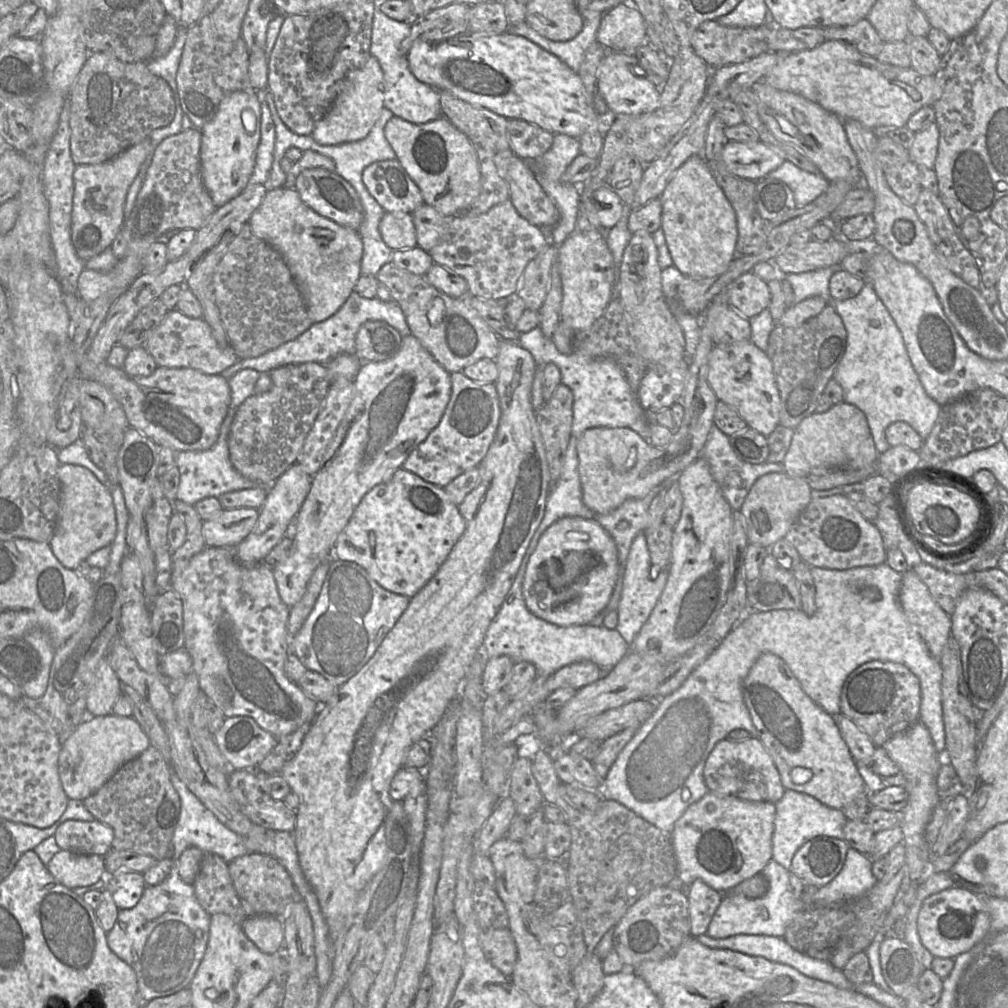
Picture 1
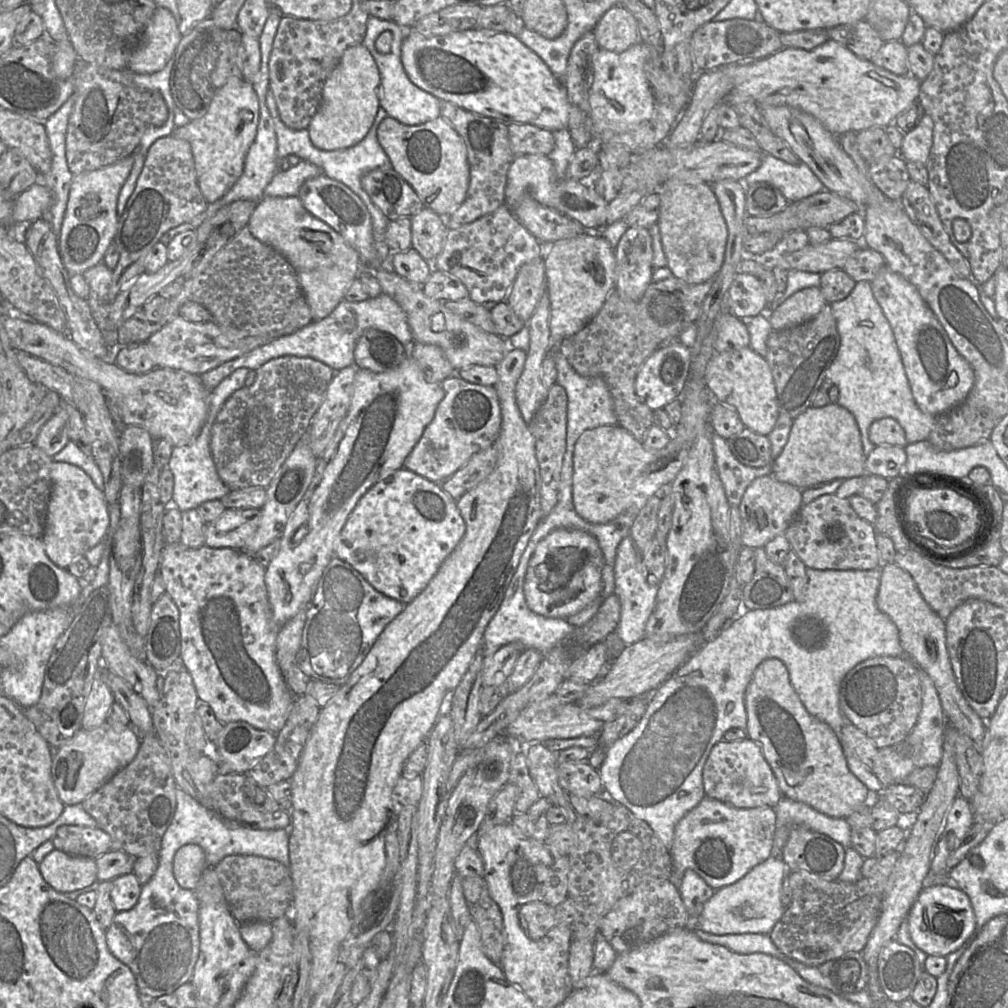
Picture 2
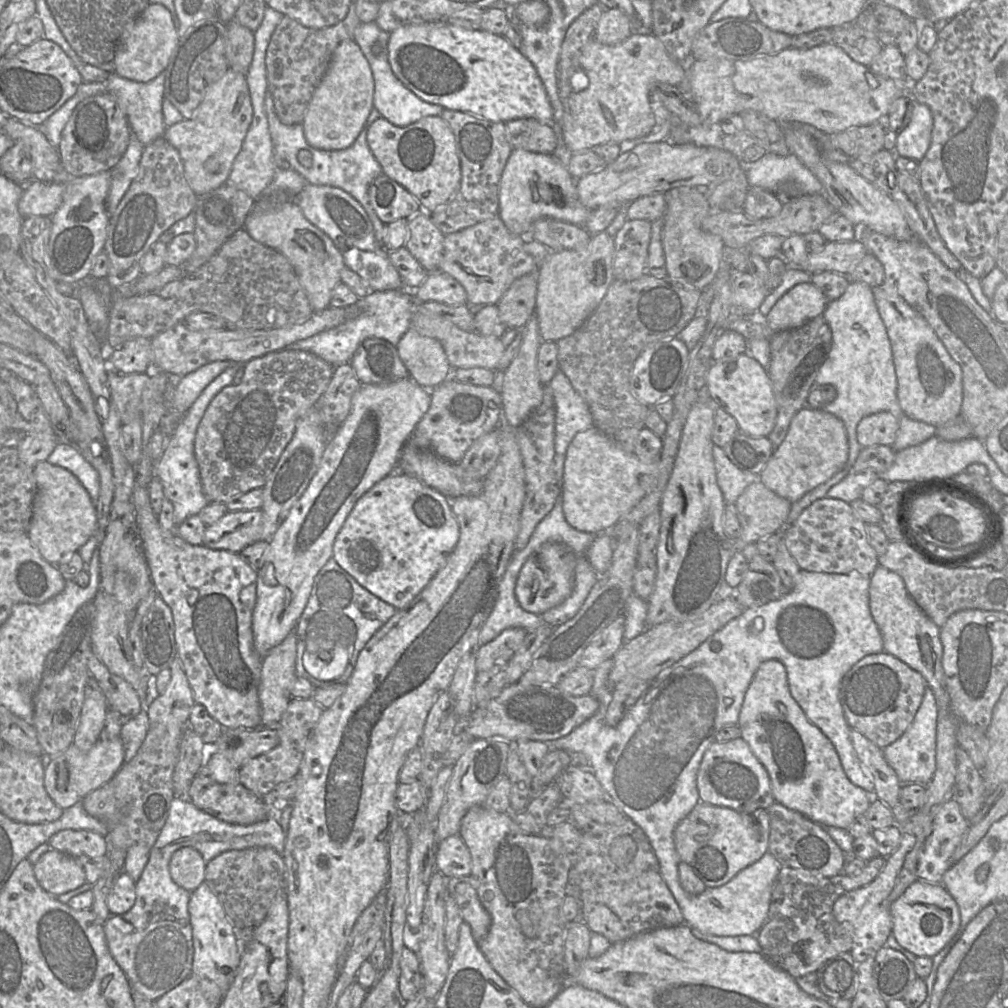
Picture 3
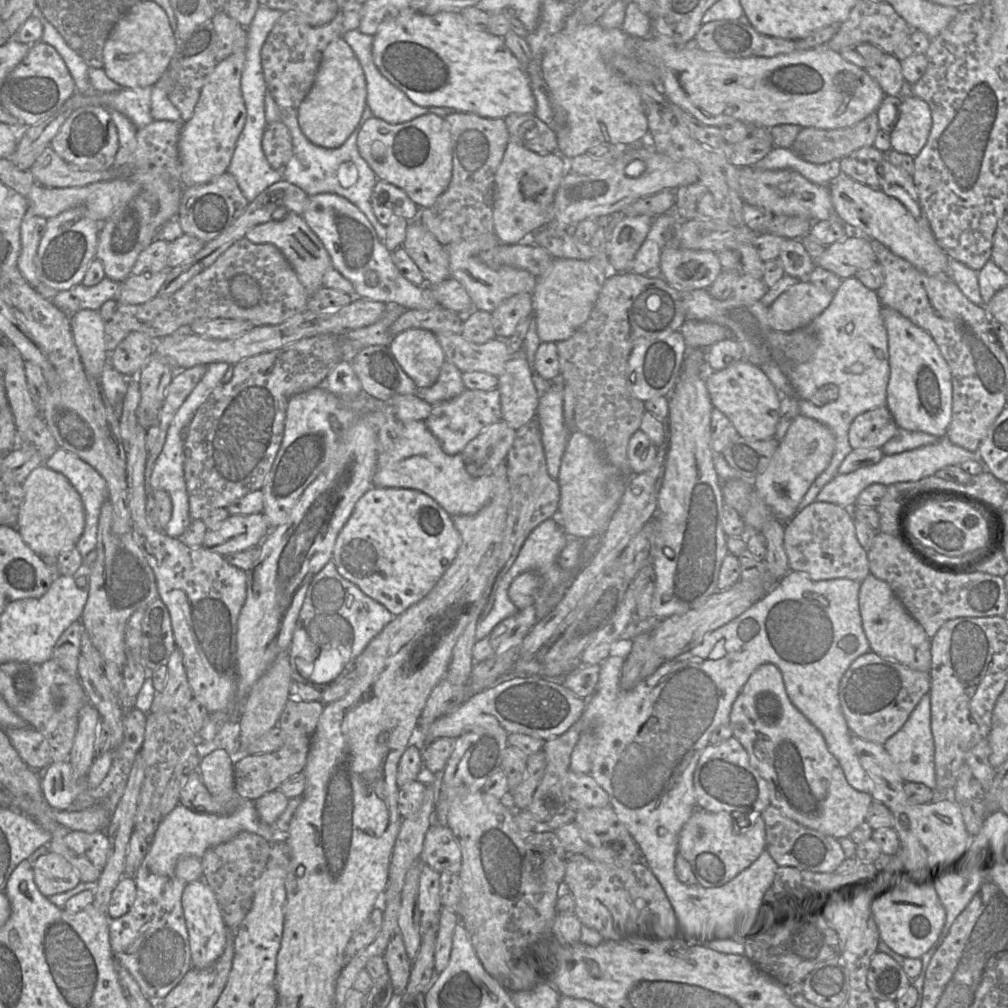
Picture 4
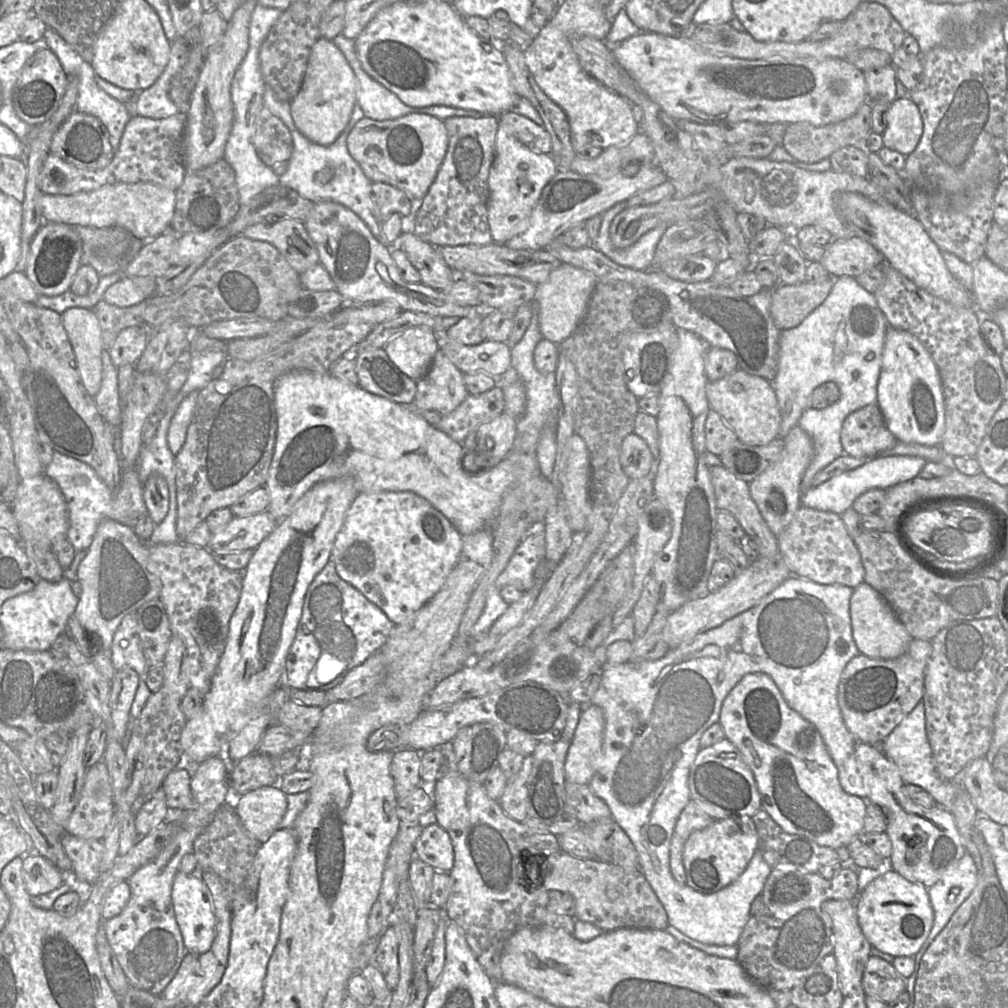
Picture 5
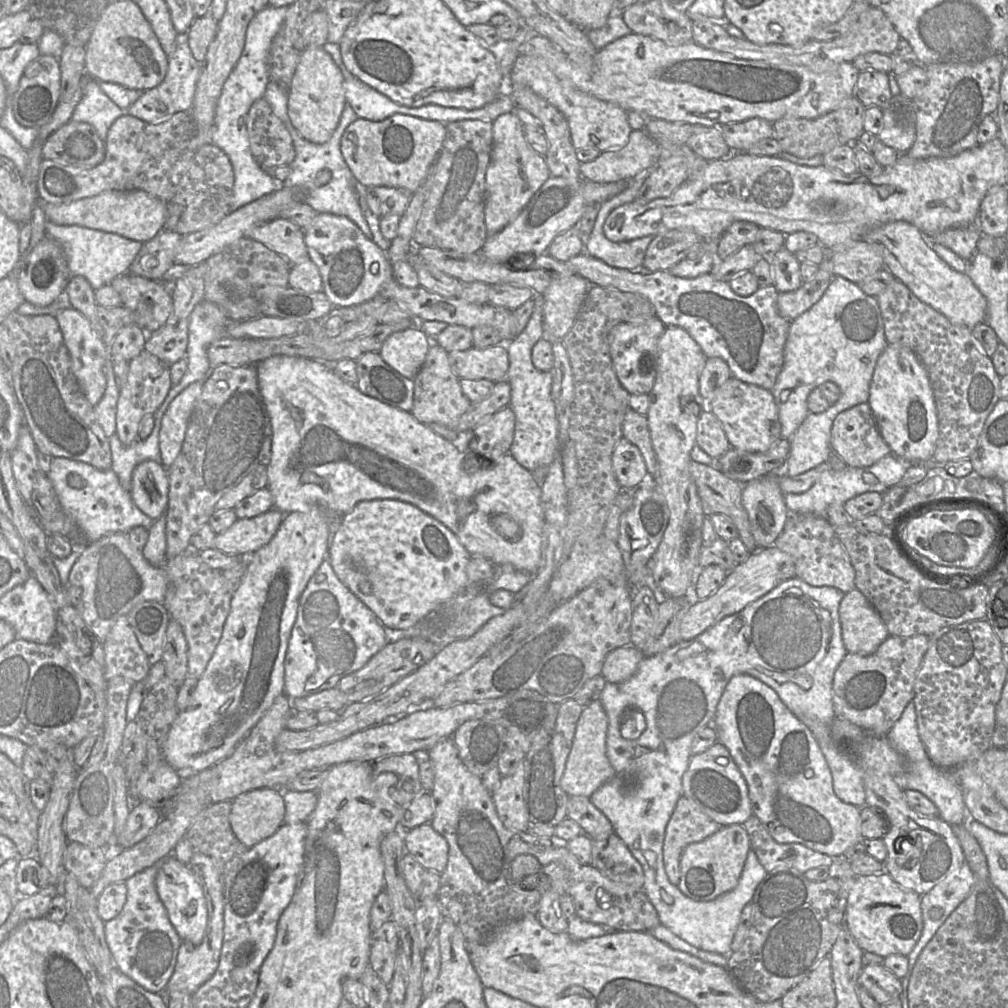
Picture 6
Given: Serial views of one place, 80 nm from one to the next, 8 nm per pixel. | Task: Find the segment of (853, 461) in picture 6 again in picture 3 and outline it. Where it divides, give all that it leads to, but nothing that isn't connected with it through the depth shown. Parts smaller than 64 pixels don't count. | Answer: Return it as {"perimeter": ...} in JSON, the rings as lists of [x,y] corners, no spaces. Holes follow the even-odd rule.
{"perimeter":[[[881,411],[863,417],[856,427],[856,438],[862,448],[891,446],[898,430],[897,419],[889,412]]]}

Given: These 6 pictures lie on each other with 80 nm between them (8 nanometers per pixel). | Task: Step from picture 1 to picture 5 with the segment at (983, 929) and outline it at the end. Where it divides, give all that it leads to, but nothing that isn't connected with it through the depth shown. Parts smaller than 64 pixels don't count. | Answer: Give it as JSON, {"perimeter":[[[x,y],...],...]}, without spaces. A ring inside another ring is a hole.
{"perimeter":[[[890,868],[881,870],[859,891],[855,905],[859,926],[868,942],[893,957],[914,956],[933,926],[928,888],[906,880]]]}

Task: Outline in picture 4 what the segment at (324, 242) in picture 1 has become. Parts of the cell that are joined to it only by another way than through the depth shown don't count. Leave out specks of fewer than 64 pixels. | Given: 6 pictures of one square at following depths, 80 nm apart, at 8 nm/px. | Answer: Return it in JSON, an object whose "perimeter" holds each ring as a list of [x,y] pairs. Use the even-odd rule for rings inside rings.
{"perimeter":[[[289,212],[281,220],[272,220],[252,227],[246,232],[245,237],[255,244],[269,243],[276,246],[293,267],[309,295],[323,287],[323,275],[332,267],[331,258],[302,216]]]}

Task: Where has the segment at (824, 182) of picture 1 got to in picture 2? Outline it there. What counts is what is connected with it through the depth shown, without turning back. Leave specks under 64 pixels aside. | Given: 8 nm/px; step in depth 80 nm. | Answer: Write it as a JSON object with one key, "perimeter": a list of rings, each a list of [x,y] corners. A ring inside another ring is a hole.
{"perimeter":[[[768,153],[763,154],[760,166],[748,174],[743,182],[746,187],[757,182],[768,182],[776,186],[789,203],[825,189],[805,163],[789,164]]]}

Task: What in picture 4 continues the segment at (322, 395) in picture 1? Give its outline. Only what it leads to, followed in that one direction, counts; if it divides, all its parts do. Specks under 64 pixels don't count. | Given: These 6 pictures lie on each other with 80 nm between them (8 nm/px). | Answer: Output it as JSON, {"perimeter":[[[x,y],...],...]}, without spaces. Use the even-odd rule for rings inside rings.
{"perimeter":[[[319,334],[246,358],[232,366],[231,380],[219,384],[209,394],[188,425],[184,442],[184,478],[191,520],[203,519],[211,510],[227,508],[244,495],[263,487],[281,446],[290,398],[323,385],[326,376],[342,358],[340,336]]]}

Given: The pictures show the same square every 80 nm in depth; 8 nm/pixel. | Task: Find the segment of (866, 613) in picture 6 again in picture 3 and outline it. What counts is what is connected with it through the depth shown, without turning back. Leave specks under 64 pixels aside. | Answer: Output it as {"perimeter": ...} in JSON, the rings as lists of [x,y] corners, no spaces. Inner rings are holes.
{"perimeter":[[[878,565],[870,576],[869,607],[883,639],[883,651],[895,656],[924,677],[935,695],[938,709],[949,708],[950,697],[941,662],[943,646],[940,627],[910,597],[903,579],[897,573]]]}

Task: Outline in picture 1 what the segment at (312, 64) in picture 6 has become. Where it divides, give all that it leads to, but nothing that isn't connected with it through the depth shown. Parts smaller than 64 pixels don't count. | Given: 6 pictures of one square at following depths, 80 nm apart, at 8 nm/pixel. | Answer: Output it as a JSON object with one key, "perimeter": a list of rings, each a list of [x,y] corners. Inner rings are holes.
{"perimeter":[[[370,56],[358,69],[349,71],[338,85],[338,92],[327,114],[316,123],[312,138],[316,143],[328,146],[364,139],[372,130],[384,108],[385,80],[381,65]]]}

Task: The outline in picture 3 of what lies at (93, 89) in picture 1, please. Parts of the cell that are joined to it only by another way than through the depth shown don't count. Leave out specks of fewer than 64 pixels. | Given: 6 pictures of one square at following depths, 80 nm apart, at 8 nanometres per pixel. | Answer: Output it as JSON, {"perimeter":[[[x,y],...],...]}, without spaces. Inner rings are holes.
{"perimeter":[[[113,96],[88,97],[77,105],[62,131],[58,146],[62,165],[72,177],[110,171],[125,153],[131,134],[128,118]]]}

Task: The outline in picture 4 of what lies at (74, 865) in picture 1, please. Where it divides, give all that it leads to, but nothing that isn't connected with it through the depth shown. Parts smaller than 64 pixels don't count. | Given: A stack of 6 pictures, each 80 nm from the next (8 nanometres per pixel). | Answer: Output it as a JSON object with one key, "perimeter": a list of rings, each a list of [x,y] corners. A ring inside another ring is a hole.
{"perimeter":[[[47,851],[32,864],[34,883],[45,897],[66,892],[80,883],[72,865],[62,856]]]}

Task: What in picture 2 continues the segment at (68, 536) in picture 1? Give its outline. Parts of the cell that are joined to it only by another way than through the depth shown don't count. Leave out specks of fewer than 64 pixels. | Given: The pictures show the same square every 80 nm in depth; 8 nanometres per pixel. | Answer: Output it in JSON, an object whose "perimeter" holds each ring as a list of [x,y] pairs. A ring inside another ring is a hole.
{"perimeter":[[[53,461],[50,466],[52,482],[41,540],[45,553],[58,567],[67,569],[78,557],[99,544],[109,528],[109,504],[103,490],[98,489],[92,479],[78,466]]]}

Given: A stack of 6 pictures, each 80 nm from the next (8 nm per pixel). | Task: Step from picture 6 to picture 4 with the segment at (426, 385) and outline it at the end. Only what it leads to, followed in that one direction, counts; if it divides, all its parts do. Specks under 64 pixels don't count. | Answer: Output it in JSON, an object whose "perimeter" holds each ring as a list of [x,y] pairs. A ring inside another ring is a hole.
{"perimeter":[[[445,360],[437,381],[430,387],[419,389],[416,394],[433,406],[457,397],[465,389],[462,372],[454,364]]]}

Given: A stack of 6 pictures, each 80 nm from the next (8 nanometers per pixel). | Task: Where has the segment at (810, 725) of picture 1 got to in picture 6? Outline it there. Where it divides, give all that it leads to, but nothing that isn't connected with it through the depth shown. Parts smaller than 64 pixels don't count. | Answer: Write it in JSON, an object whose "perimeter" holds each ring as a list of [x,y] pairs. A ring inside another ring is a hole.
{"perimeter":[[[747,674],[733,676],[726,685],[725,690],[719,700],[712,725],[717,731],[718,742],[727,748],[747,783],[752,815],[756,816],[764,824],[771,837],[776,842],[782,844],[799,843],[812,850],[835,858],[844,857],[844,853],[852,845],[863,839],[860,830],[861,808],[847,804],[836,796],[833,789],[833,781],[830,768],[825,760],[825,757],[815,736],[811,730],[787,708],[787,706],[781,701],[777,693],[772,688],[757,678]]]}

